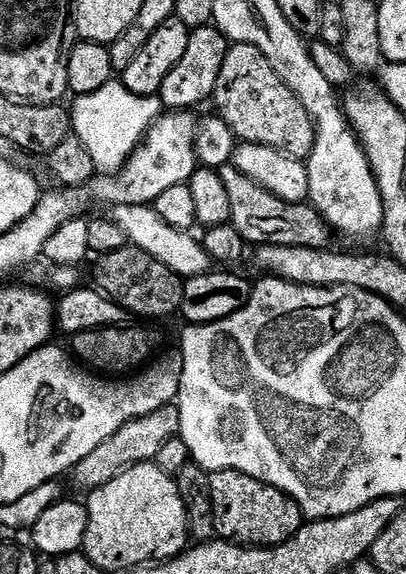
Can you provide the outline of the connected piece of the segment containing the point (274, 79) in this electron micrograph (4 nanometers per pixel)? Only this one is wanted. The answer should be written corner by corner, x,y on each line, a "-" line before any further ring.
245,43
229,46
226,61
222,61
222,73
218,73
215,103
215,114
230,125
237,140
270,145
295,159
307,160
311,155
316,140
314,121
290,85
270,69
270,61
262,57
262,49
254,49
254,45

